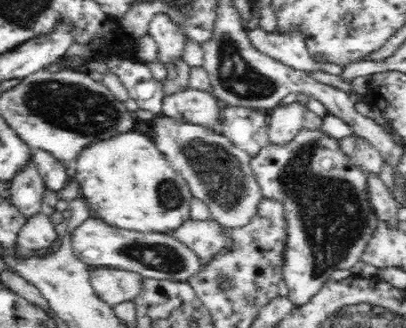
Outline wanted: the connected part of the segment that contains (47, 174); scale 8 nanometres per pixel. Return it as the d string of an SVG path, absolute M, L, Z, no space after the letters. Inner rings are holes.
M30 148L30 153L34 156L41 178L45 181L46 187L53 190L64 189L69 183L67 174L68 165L57 159L46 149Z

